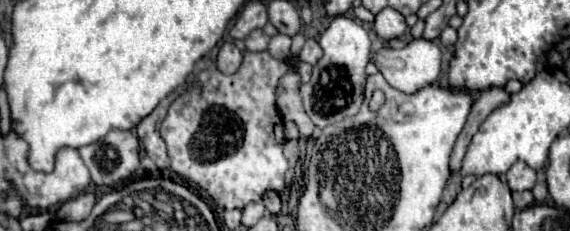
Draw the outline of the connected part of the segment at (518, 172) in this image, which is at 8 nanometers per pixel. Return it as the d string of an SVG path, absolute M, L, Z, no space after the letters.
M516 162L508 172L506 180L512 192L522 192L522 190L532 190L536 184L536 172L526 164L526 162Z

